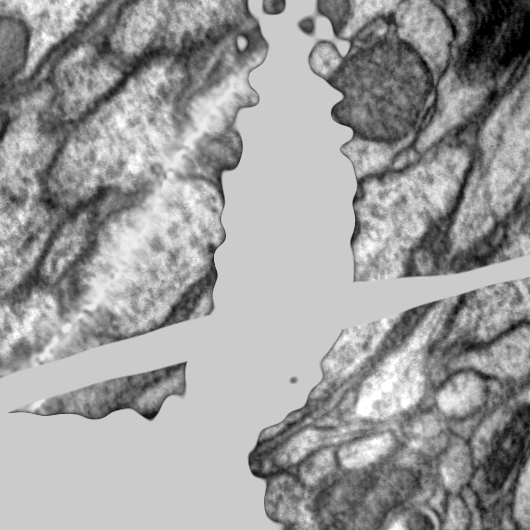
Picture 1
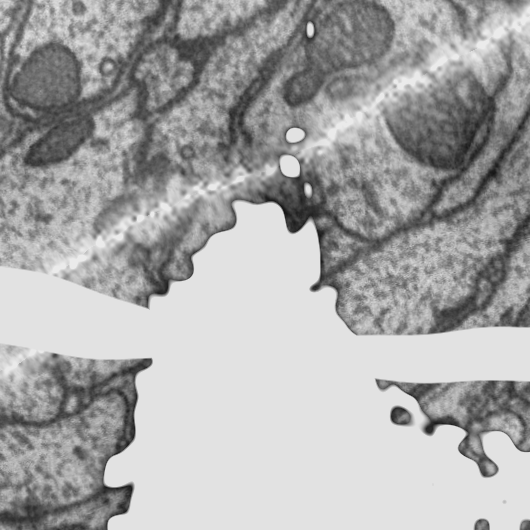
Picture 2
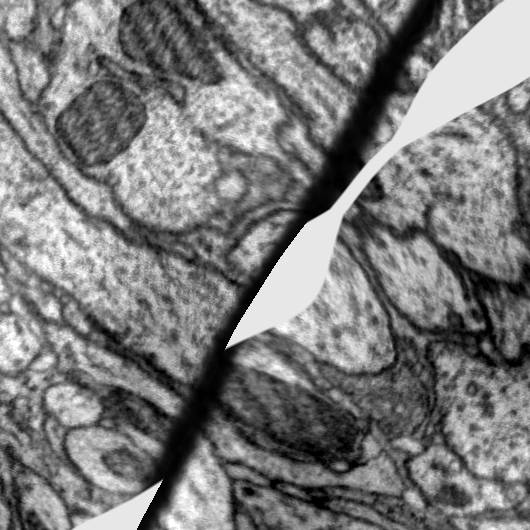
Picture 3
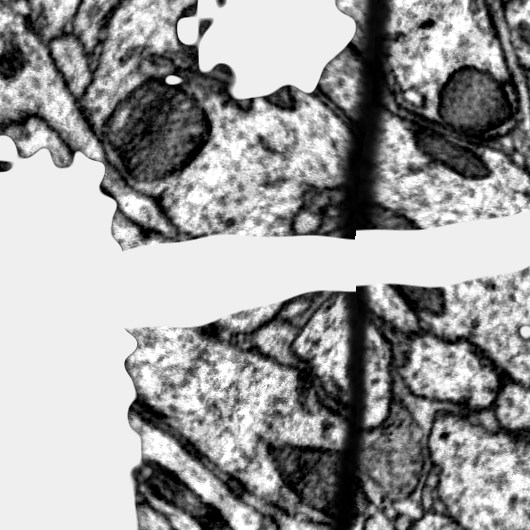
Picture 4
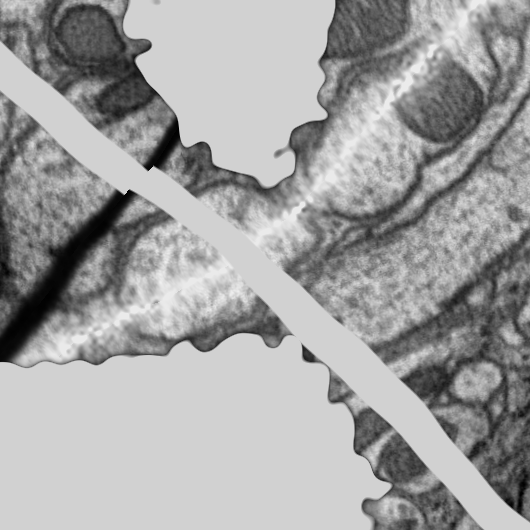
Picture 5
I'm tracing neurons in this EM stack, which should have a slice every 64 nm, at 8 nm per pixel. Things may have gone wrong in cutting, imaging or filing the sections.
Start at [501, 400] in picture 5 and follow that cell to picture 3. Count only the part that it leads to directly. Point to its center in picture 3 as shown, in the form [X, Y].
[54, 431]

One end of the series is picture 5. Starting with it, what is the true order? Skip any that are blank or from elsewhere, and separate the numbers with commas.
5, 3, 4, 2, 1

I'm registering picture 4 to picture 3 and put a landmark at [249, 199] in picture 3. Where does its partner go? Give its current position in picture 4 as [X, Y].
[319, 227]

